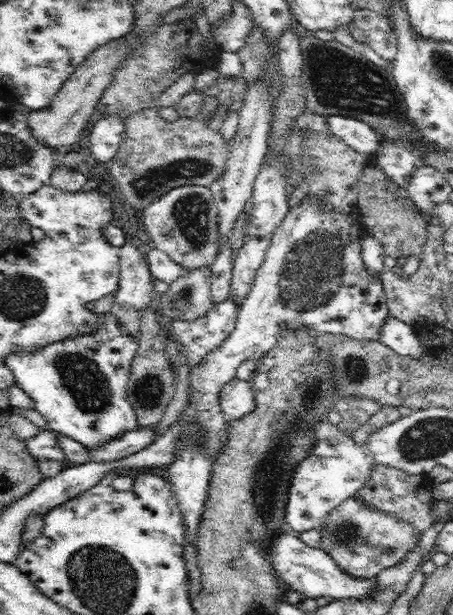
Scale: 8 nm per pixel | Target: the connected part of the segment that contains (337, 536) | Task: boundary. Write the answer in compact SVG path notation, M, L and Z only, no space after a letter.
M359 497L347 498L343 504L330 510L321 528L320 548L355 579L373 578L381 570L397 566L403 556L407 556L420 542L420 534L411 524L367 505Z

